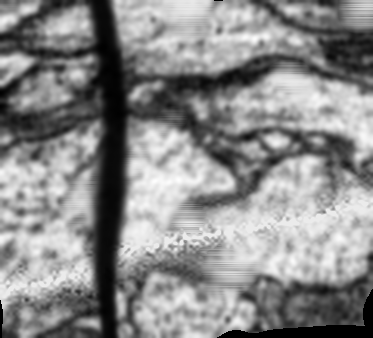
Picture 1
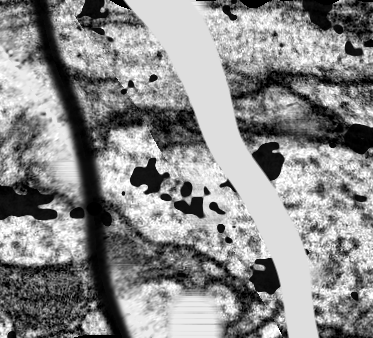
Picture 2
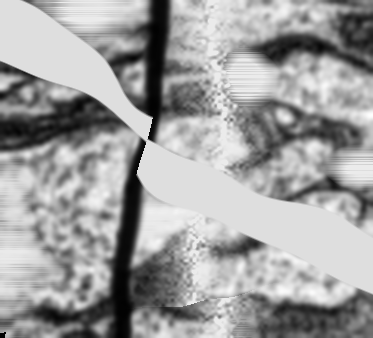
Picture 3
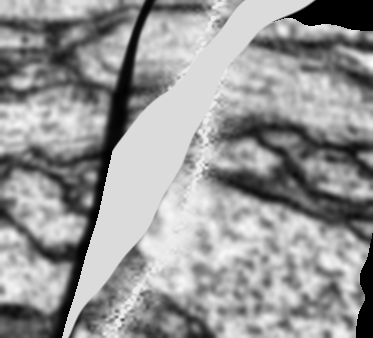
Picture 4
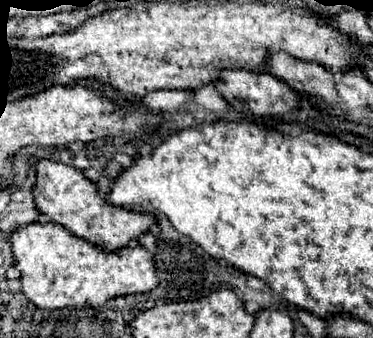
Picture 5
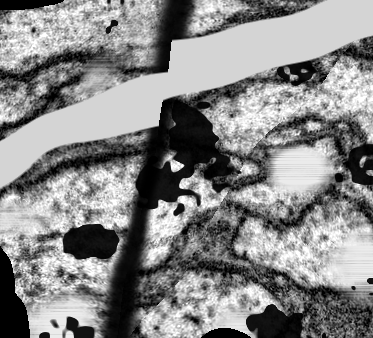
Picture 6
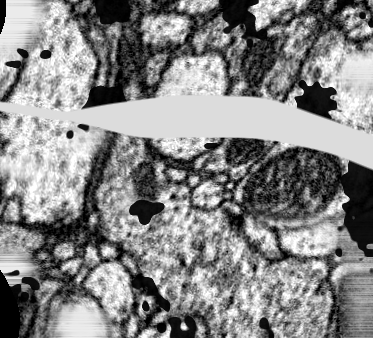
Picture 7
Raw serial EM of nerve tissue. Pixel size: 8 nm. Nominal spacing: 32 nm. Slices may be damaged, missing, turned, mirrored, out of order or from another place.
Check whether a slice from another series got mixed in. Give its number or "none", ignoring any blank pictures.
7

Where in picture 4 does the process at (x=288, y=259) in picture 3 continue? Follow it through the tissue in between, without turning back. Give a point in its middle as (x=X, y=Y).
(x=4, y=266)

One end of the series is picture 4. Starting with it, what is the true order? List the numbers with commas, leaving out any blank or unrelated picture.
4, 6, 2, 1, 3, 5

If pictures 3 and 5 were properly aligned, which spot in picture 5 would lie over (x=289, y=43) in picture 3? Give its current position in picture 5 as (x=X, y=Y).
(x=97, y=81)

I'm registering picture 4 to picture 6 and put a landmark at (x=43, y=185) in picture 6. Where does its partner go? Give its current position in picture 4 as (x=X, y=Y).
(x=310, y=217)

